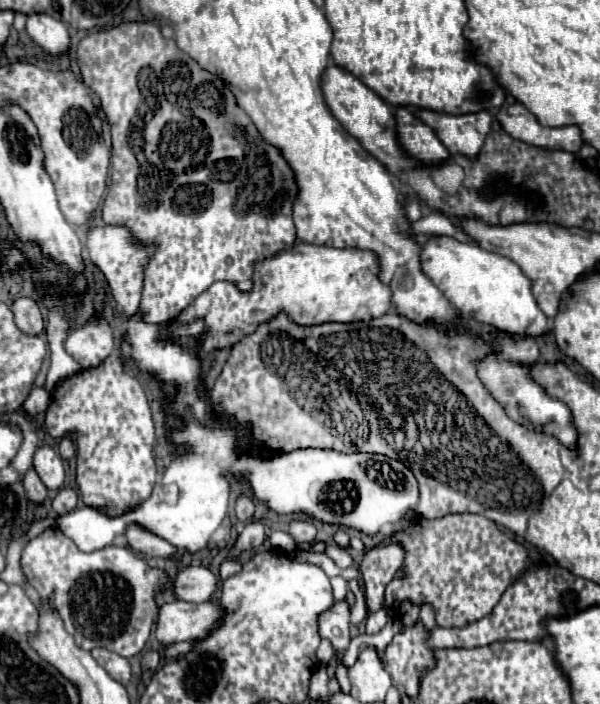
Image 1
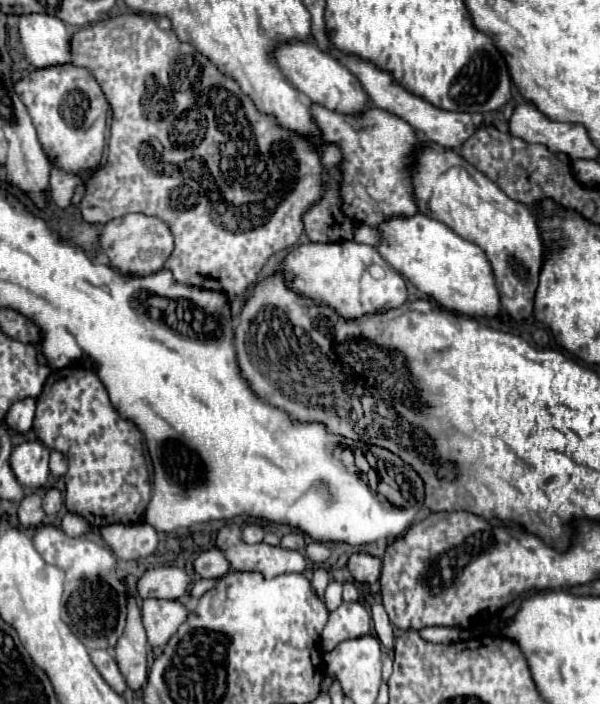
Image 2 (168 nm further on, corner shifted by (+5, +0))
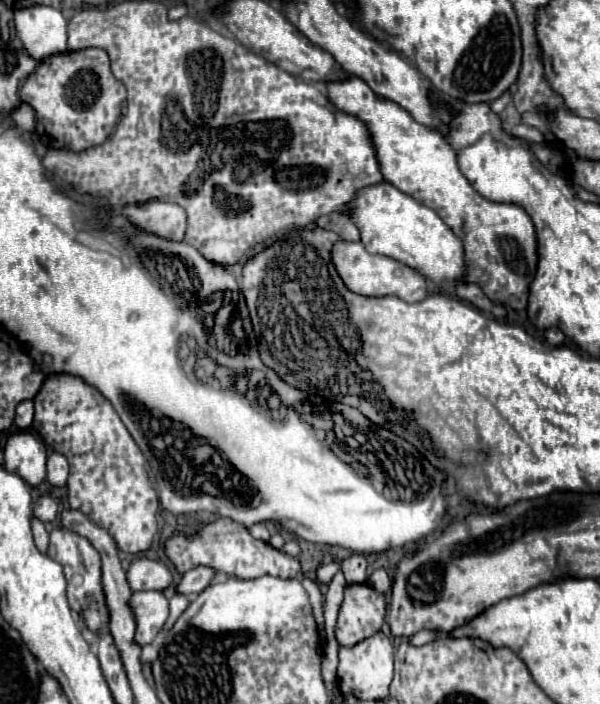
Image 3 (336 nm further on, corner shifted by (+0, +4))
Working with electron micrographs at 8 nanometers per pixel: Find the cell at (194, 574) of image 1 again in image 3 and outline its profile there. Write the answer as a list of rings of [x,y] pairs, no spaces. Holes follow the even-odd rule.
[[[136,558],[126,570],[126,580],[132,590],[164,590],[172,582],[172,572],[148,558]]]

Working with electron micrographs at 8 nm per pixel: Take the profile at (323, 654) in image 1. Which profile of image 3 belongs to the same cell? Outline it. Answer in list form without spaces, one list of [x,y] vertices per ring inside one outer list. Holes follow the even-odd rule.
[[[366,584],[346,586],[336,624],[338,644],[354,646],[374,636],[382,628],[384,616],[386,616],[384,594],[376,592],[372,586]]]

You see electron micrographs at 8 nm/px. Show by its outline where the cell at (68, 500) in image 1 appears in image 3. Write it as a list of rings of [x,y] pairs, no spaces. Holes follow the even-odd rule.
[[[40,496],[34,502],[34,516],[40,518],[42,522],[52,522],[56,518],[56,514],[58,514],[58,506],[50,496]]]

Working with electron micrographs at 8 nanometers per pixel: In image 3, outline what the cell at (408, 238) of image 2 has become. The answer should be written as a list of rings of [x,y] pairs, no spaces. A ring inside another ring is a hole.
[[[380,182],[378,186],[366,186],[366,190],[358,190],[350,220],[358,226],[362,244],[370,254],[390,256],[402,264],[408,264],[432,282],[462,280],[464,246],[460,238],[442,222],[442,218],[438,218],[434,210],[422,206],[422,202],[400,192],[392,184]]]

